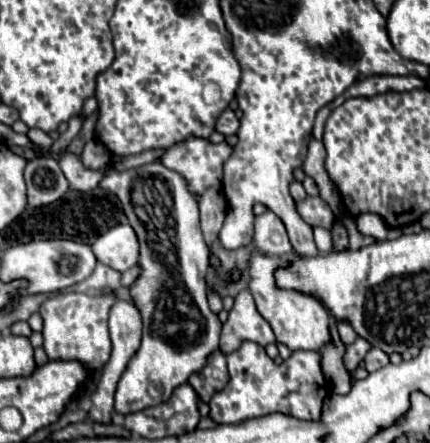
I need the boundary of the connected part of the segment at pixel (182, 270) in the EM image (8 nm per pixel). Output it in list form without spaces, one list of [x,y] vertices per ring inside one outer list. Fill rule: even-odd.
[[[147,163],[121,173],[109,173],[101,181],[101,187],[109,189],[121,199],[125,215],[129,217],[129,223],[141,241],[139,265],[143,267],[143,273],[135,281],[131,295],[135,299],[137,309],[141,309],[143,341],[139,351],[131,357],[127,369],[123,371],[115,391],[115,411],[121,415],[129,415],[165,403],[171,397],[173,389],[183,385],[189,379],[189,375],[197,373],[197,369],[205,365],[209,353],[219,349],[221,321],[215,313],[211,313],[207,305],[205,271],[209,265],[209,249],[199,227],[197,197],[189,191],[185,177],[173,169],[167,169],[163,163]]]

